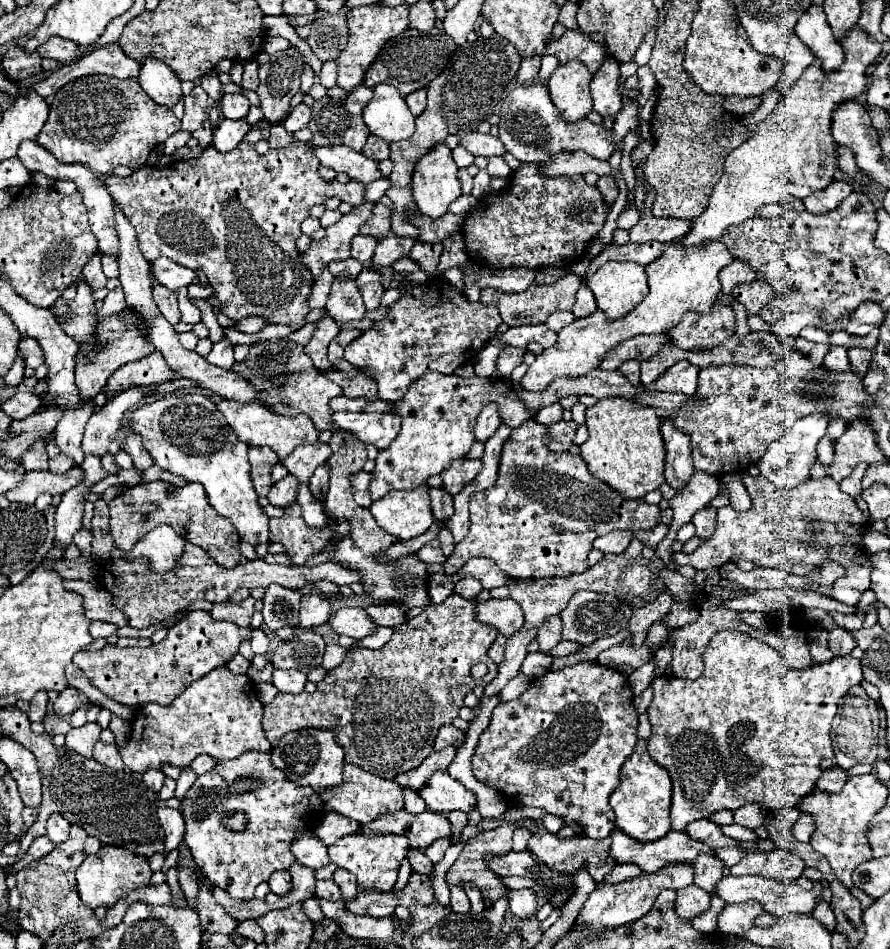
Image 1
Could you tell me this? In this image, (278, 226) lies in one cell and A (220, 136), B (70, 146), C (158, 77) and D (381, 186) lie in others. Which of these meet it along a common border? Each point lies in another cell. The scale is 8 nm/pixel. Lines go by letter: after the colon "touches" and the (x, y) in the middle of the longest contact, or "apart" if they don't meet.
A: touches (226, 151)
B: touches (138, 166)
C: apart
D: touches (364, 193)

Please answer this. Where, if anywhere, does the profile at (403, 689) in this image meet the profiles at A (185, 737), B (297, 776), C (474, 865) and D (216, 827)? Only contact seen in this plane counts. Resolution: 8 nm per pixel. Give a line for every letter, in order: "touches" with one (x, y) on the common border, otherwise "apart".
A: touches (263, 729)
B: touches (316, 728)
C: apart
D: touches (369, 771)

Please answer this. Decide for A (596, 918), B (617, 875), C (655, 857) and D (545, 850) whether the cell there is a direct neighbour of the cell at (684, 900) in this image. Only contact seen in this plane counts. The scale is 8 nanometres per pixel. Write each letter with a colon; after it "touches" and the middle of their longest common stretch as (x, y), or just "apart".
A: touches (684, 887)
B: apart
C: apart
D: apart

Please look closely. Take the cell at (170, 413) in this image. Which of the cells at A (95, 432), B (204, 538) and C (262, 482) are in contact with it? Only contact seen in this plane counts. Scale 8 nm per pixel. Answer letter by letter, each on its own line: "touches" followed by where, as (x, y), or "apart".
A: touches (148, 400)
B: touches (216, 511)
C: touches (250, 474)

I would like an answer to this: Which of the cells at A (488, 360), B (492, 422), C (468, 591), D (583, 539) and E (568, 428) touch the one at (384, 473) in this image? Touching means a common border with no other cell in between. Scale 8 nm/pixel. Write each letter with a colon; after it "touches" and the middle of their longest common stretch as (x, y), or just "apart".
A: touches (487, 377)
B: touches (481, 411)
C: apart
D: touches (523, 423)
E: apart

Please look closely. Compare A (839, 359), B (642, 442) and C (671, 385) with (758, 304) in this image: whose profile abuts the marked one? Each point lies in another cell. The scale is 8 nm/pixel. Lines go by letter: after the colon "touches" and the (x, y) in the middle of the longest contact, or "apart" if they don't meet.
A: apart
B: apart
C: apart

